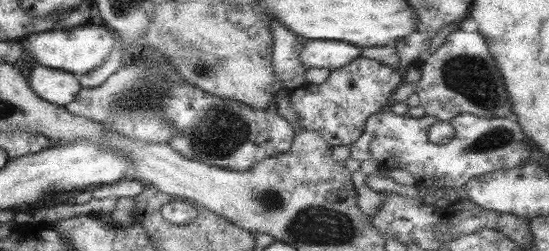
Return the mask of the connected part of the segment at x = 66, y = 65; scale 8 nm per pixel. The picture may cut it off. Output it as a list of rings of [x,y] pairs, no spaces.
[[[80,26],[72,28],[70,32],[44,32],[32,34],[23,41],[25,54],[32,54],[38,65],[46,69],[55,69],[71,73],[76,76],[89,74],[97,70],[110,57],[116,48],[118,39],[115,34],[104,26]]]

